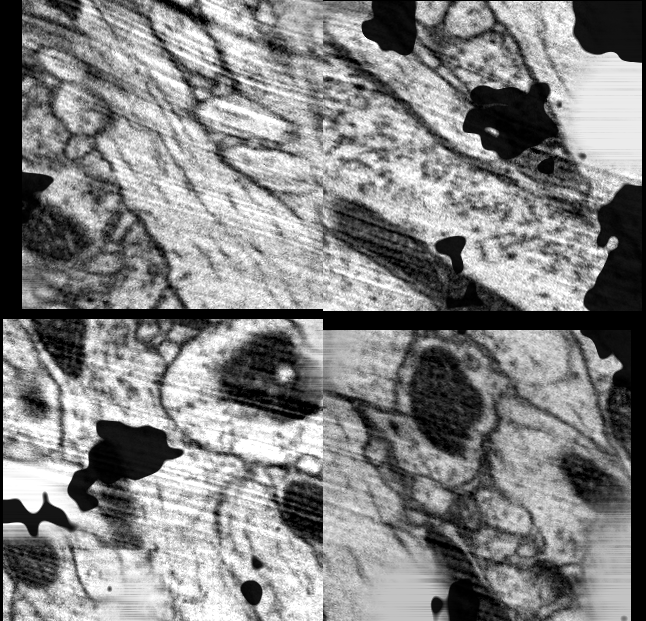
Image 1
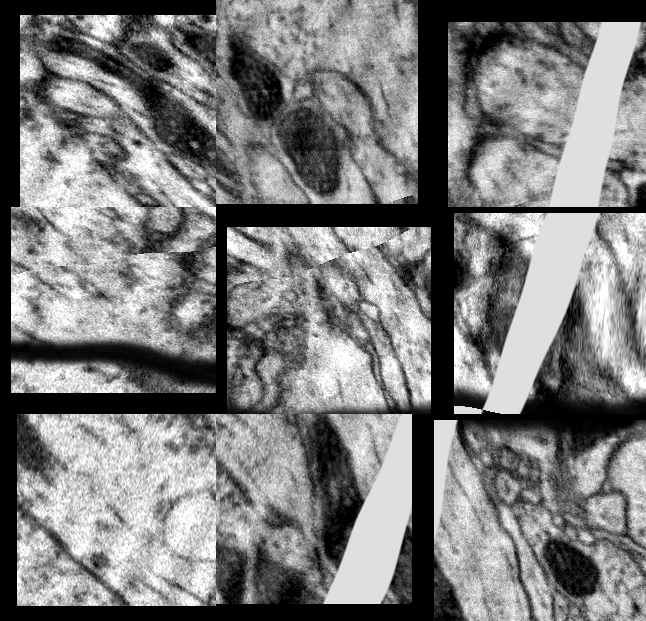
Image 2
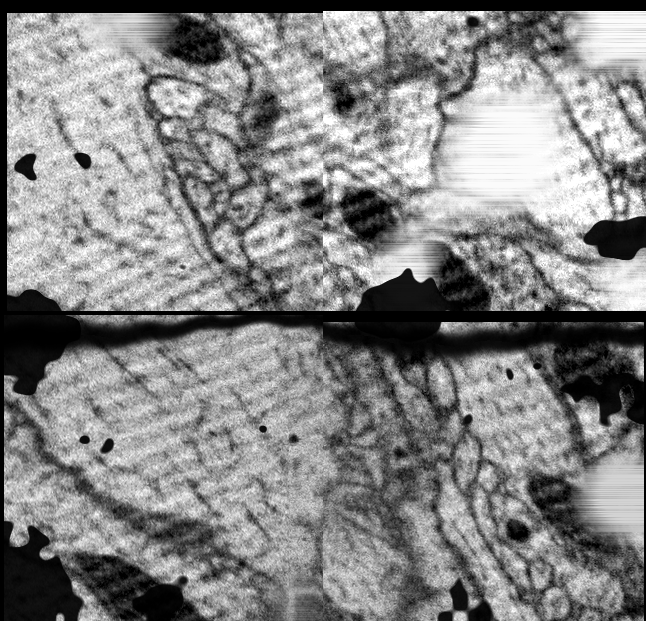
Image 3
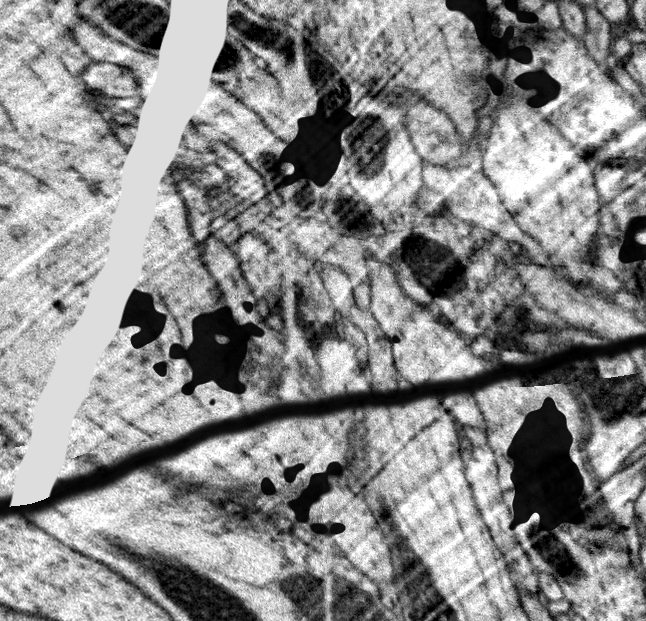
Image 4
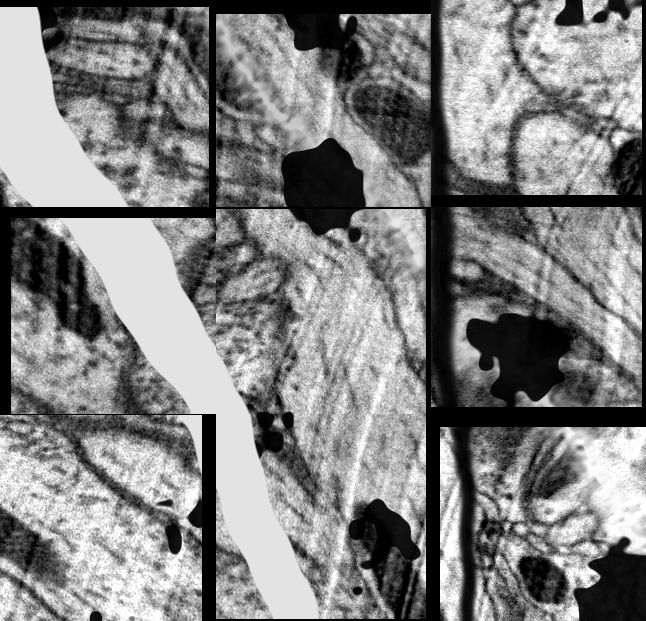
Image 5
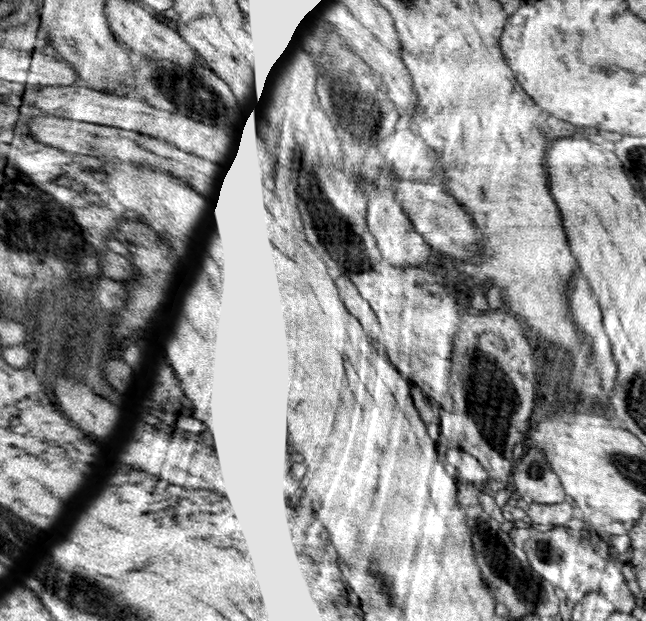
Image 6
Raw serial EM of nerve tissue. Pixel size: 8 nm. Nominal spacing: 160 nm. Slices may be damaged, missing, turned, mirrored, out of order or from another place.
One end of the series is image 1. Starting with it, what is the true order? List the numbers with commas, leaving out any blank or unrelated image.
1, 6, 5, 2, 4, 3

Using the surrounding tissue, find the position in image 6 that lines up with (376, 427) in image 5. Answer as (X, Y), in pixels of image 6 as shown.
(365, 405)

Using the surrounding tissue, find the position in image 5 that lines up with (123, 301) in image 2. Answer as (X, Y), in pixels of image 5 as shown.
(114, 351)

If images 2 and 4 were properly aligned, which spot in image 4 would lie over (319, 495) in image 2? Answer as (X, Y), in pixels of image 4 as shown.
(371, 530)

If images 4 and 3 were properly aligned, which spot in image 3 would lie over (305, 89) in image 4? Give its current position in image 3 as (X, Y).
(304, 87)

